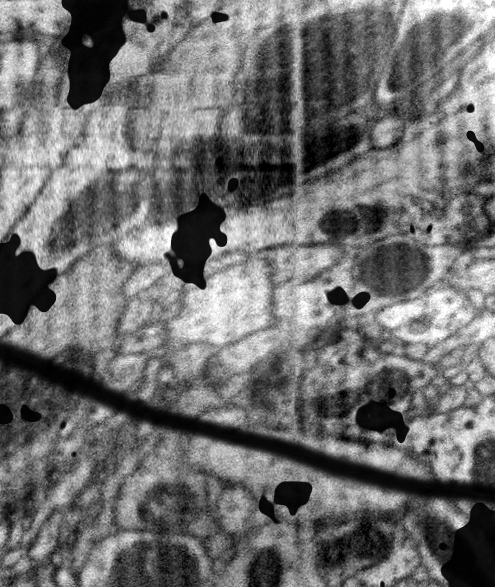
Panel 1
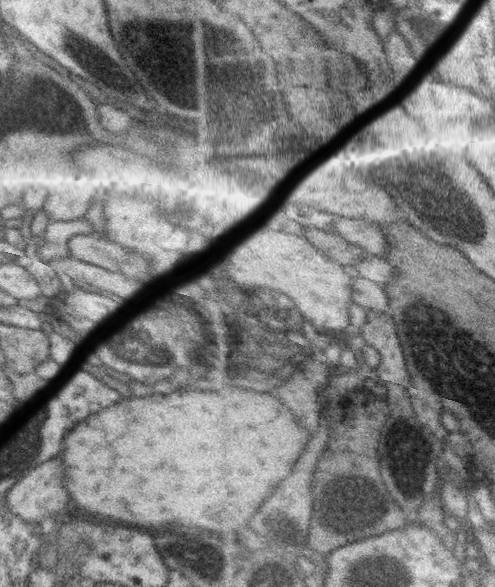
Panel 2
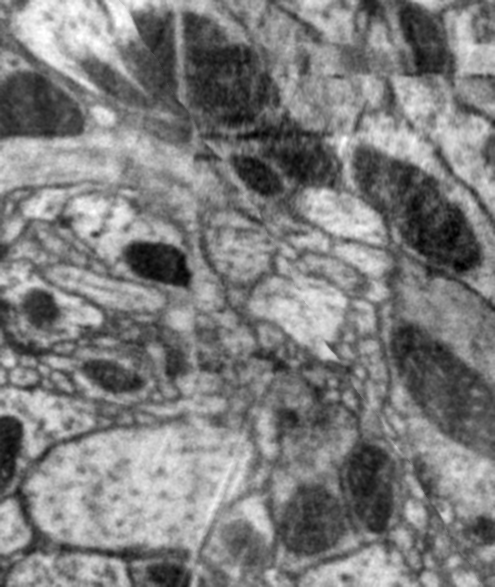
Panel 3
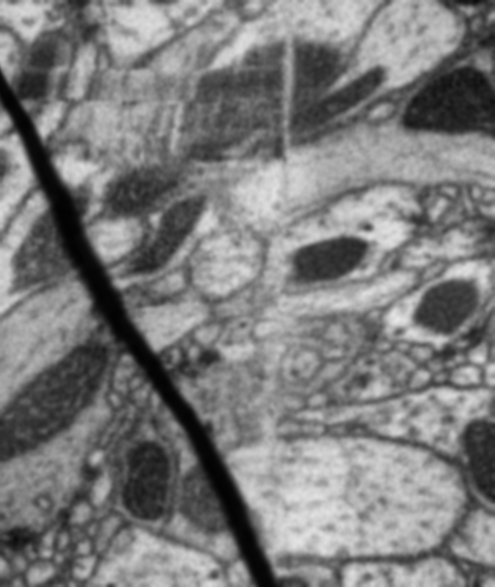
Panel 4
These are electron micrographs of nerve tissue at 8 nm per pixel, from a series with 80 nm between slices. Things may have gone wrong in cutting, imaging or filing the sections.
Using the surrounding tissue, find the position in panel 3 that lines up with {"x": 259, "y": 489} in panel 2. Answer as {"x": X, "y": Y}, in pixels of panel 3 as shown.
{"x": 225, "y": 510}

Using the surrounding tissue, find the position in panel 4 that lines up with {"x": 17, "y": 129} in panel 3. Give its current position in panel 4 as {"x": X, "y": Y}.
{"x": 467, "y": 128}

